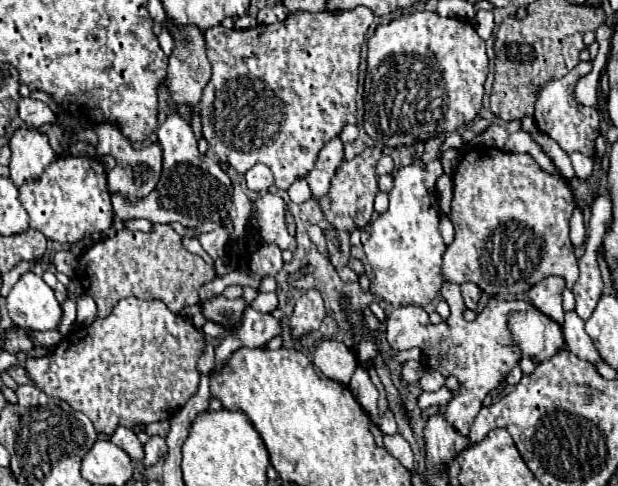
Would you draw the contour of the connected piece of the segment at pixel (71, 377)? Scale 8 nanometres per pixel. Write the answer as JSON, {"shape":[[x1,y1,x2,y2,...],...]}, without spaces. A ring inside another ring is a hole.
{"shape":[[127,297,115,305,109,317,97,317,89,327,77,327,65,335,53,353,39,359,29,357,25,369,41,391,49,397,59,397,75,411,85,413,93,421,97,433,111,435,117,425,149,425,153,421,169,419,179,407,183,407,199,387,197,361,203,355,203,347,203,333,181,315,171,313,163,301]]}

